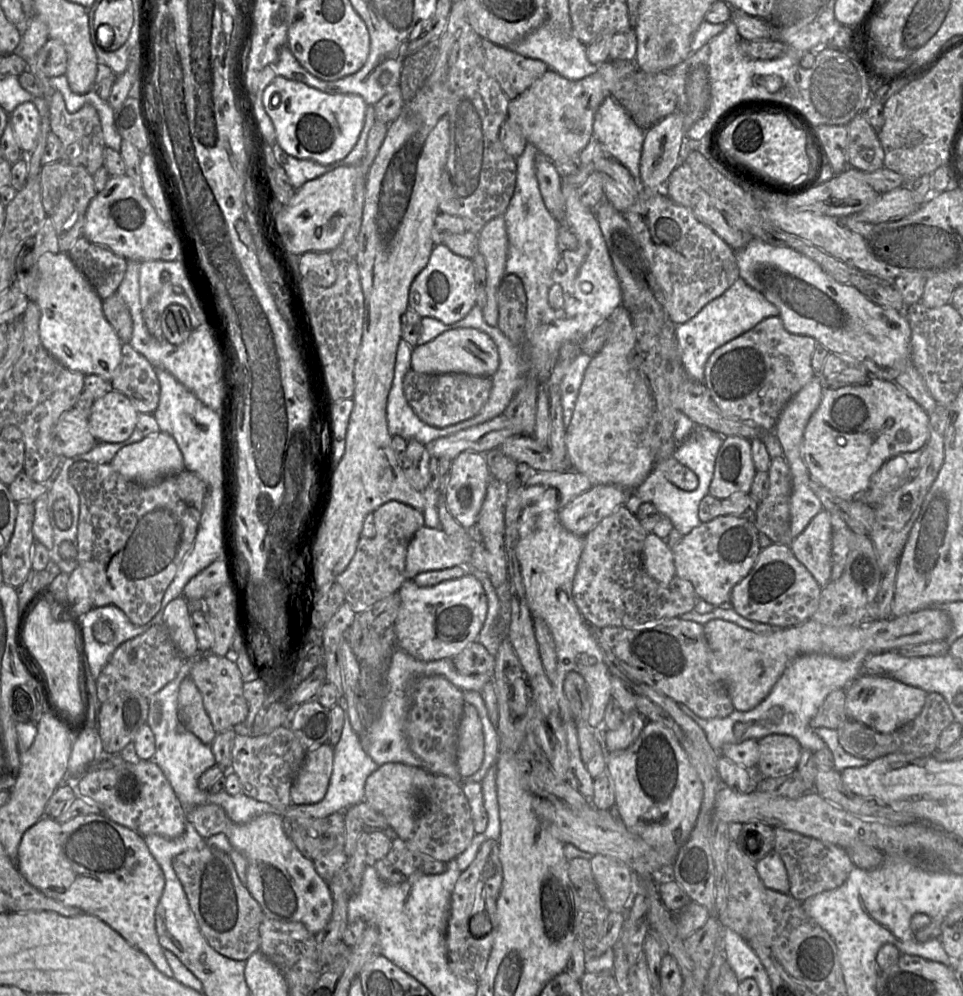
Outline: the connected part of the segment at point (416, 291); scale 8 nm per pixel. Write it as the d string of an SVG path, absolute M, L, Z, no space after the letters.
M444 243L435 245L425 268L409 289L409 307L422 317L433 317L444 324L463 319L476 305L476 278L473 259L453 253Z

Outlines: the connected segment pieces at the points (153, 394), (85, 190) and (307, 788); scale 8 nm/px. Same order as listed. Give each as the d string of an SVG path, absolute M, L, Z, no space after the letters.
M129 343L122 346L121 361L110 383L112 389L124 394L139 413L153 413L157 408L160 385L156 369Z
M63 162L45 165L40 174L42 204L52 220L58 238L60 252L66 252L83 236L84 218L91 200L96 195L93 177L82 166Z
M328 742L309 748L290 789L293 804L313 804L325 797L333 760L334 749Z

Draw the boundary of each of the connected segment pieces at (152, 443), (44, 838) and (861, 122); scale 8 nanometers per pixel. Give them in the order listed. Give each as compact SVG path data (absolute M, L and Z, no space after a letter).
M161 431L124 446L115 454L110 464L127 479L141 484L156 484L166 476L185 469L183 456L175 439Z
M89 814L89 815L78 815L73 819L66 822L56 822L54 818L44 816L33 826L25 831L18 848L17 858L15 864L20 873L32 886L40 890L46 896L53 898L64 905L79 908L83 913L93 915L113 930L120 934L131 946L135 947L142 953L144 953L153 965L167 977L172 977L172 970L165 958L164 949L161 947L156 932L156 909L159 904L159 900L164 890L164 877L162 871L151 855L146 843L144 836L125 827L115 823L104 814Z
M865 112L856 115L847 126L848 167L873 172L884 167L884 150L877 130L868 122Z

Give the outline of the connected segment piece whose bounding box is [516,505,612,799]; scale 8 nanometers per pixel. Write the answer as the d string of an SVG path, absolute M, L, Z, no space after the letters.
M531 505L523 509L518 520L517 529L519 537L516 546L516 556L520 565L527 606L533 618L540 619L546 624L555 646L556 670L555 678L551 681L551 685L566 732L568 760L565 778L574 789L579 791L585 798L590 799L594 793L594 778L588 772L582 760L577 727L571 717L569 703L563 689L564 680L569 672L575 671L581 674L590 692L589 697L583 703L583 719L593 727L602 727L605 709L611 699L611 676L603 660L602 650L595 637L591 634L580 610L576 607L572 594L573 580L582 554L585 537L577 536L566 530L559 521L558 512L537 505Z

